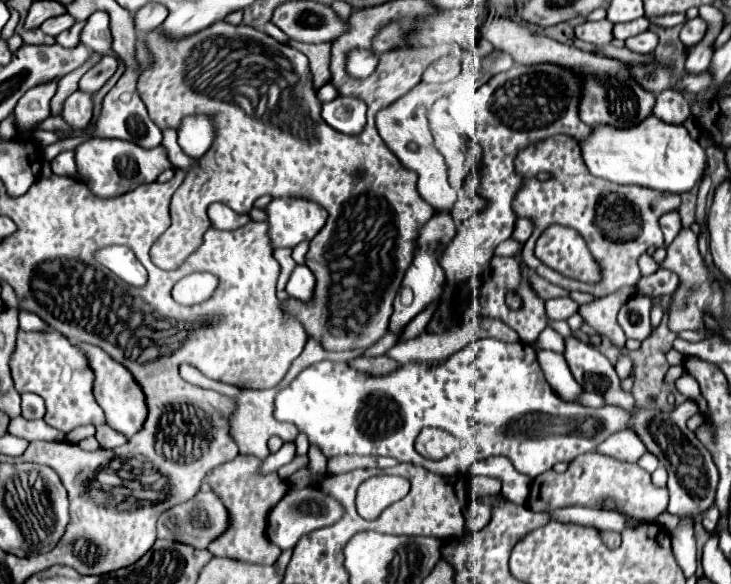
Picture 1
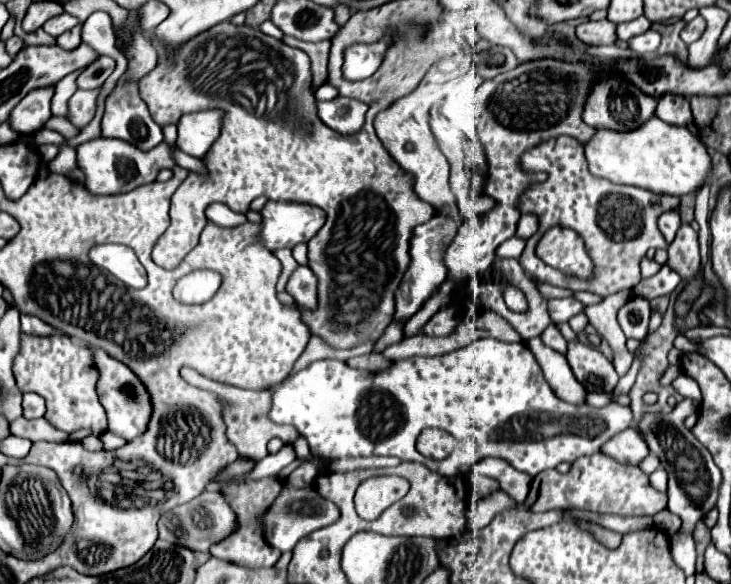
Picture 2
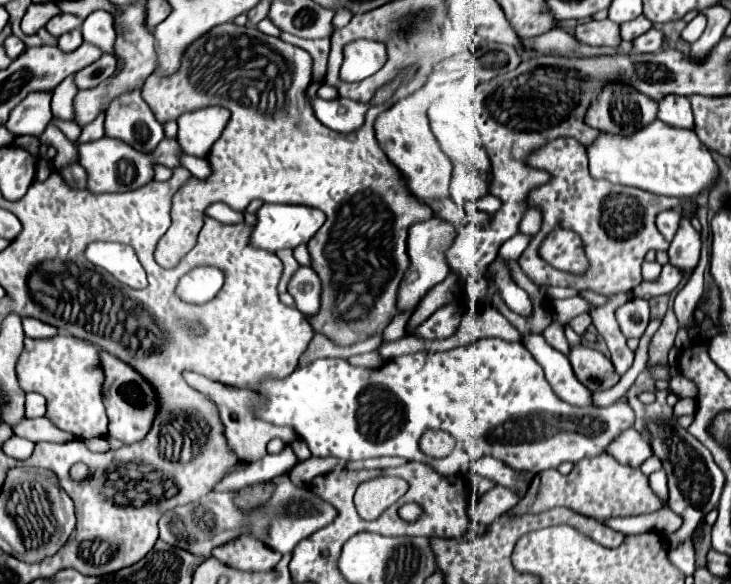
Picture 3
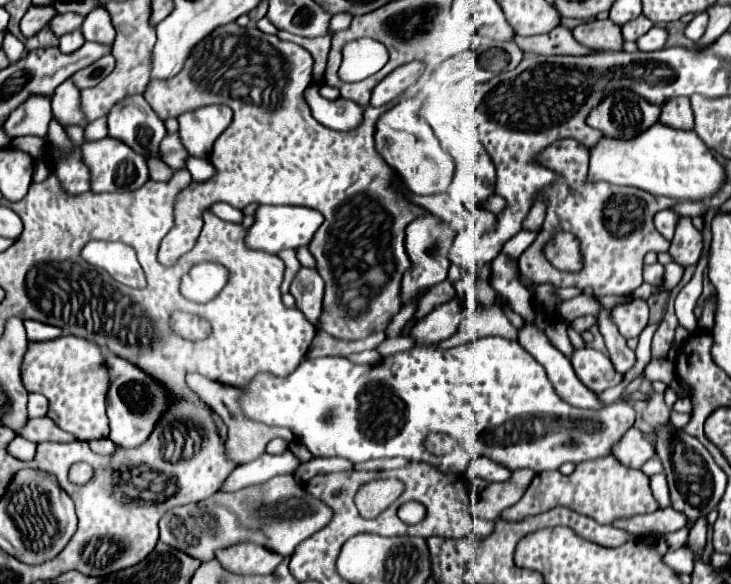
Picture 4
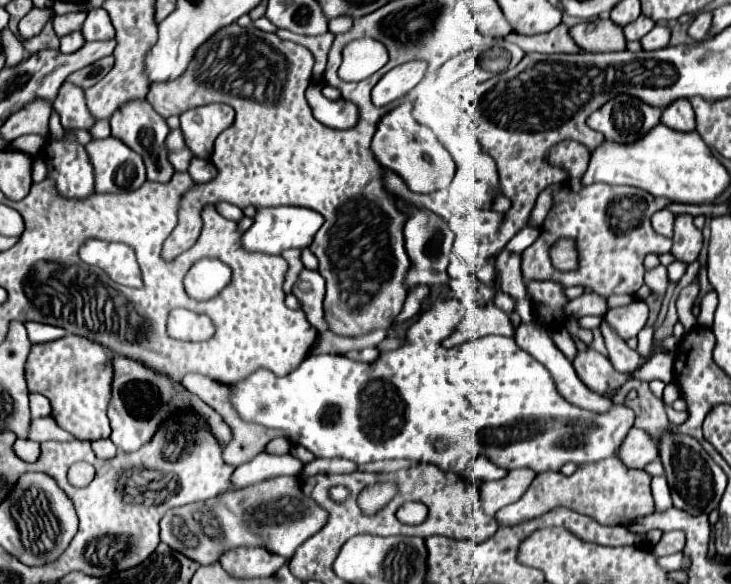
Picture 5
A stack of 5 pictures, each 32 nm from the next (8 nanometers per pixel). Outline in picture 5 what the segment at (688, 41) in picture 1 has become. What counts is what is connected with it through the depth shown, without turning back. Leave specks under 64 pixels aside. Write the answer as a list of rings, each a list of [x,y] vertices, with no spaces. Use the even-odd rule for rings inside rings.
[[[700,12],[700,14],[696,14],[696,18],[694,18],[692,24],[688,26],[688,36],[690,36],[692,40],[702,40],[702,38],[708,34],[710,22],[712,22],[712,14],[710,14],[710,12]]]

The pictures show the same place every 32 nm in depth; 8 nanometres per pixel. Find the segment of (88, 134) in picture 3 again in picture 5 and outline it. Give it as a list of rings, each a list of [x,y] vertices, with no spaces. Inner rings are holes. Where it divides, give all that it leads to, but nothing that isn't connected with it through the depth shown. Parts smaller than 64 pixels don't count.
[[[99,119],[89,130],[93,139],[103,139],[111,136],[110,124],[108,119]]]

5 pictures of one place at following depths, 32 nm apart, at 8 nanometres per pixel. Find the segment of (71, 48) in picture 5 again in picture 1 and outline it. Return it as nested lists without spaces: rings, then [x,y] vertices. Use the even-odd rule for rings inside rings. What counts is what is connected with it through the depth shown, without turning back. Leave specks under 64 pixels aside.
[[[76,22],[72,28],[68,28],[68,32],[62,32],[60,36],[56,36],[56,42],[64,48],[74,48],[80,44],[80,32],[84,28],[84,22]]]

